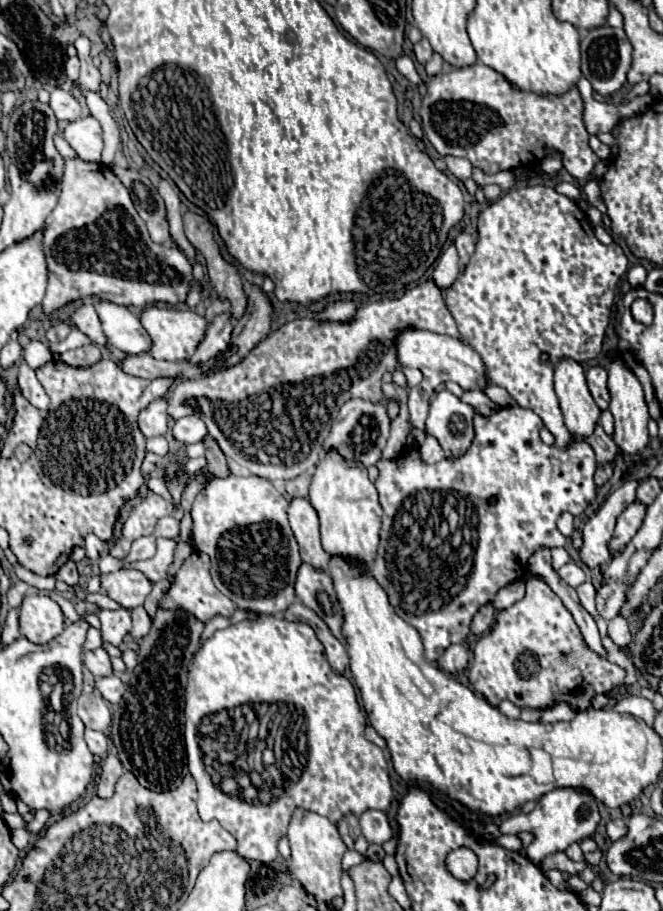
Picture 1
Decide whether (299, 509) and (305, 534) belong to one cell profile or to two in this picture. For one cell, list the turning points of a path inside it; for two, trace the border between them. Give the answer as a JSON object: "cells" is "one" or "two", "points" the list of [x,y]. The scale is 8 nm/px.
{"cells":"one","points":[[299,522]]}

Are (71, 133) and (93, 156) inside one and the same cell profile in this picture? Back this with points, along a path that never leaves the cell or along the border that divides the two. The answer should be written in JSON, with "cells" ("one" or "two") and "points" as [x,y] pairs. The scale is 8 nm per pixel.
{"cells":"one","points":[[87,141]]}

